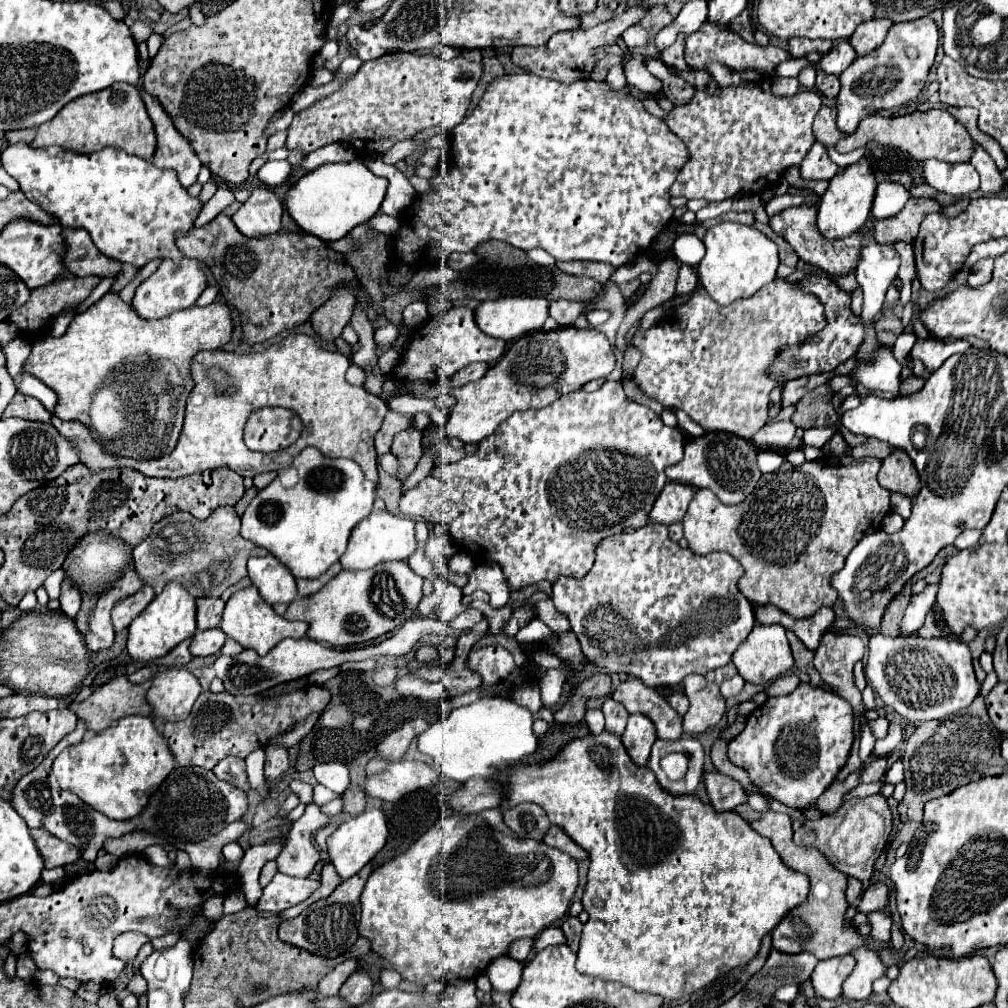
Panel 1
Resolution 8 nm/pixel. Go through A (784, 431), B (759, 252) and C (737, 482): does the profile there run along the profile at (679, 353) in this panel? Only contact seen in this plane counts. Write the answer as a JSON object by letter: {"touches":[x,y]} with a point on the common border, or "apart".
{"A":{"touches":[758,431]},"B":{"touches":[735,300]},"C":{"touches":[731,433]}}

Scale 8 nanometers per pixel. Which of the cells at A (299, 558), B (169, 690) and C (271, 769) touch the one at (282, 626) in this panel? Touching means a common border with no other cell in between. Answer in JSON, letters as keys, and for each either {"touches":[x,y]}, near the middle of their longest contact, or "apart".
{"A":"apart","B":"apart","C":"apart"}

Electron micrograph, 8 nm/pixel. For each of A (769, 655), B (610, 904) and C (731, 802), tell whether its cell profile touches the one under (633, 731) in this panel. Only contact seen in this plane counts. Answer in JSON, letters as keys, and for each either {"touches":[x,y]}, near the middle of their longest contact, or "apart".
{"A":"apart","B":{"touches":[628,754]},"C":"apart"}

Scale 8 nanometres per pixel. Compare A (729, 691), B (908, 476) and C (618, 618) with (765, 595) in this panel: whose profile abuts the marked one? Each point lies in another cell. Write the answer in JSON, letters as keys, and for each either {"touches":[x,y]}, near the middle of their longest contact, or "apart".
{"A":"apart","B":{"touches":[878,481]},"C":{"touches":[736,560]}}

